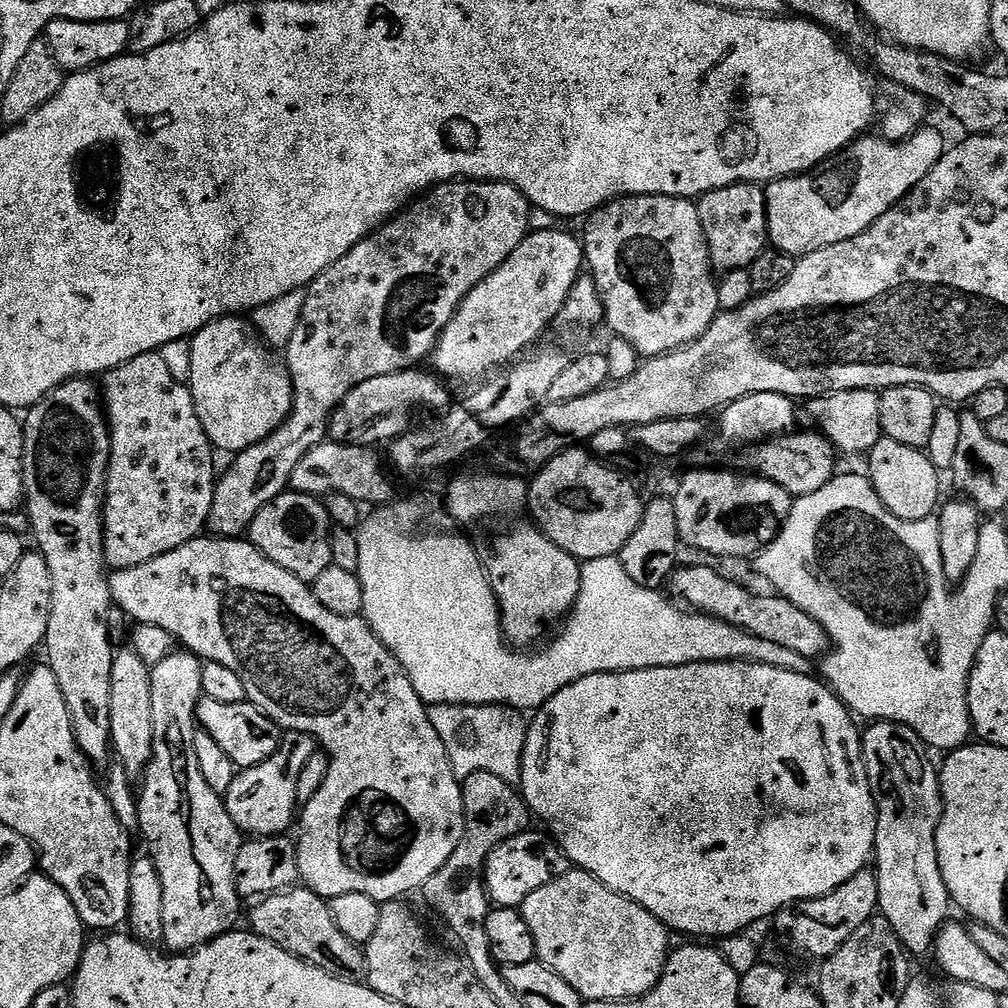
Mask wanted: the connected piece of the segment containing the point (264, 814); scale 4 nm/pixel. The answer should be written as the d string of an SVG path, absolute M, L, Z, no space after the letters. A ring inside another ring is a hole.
M285 731L283 733L282 739L280 741L280 745L278 746L278 750L271 756L270 758L266 758L266 762L258 762L258 766L250 766L249 768L241 768L237 771L236 777L234 778L234 782L230 782L230 790L226 793L223 793L222 799L224 805L226 806L226 810L230 814L230 818L234 822L234 826L241 834L248 838L259 838L262 836L283 836L289 830L288 827L293 827L294 821L298 816L298 778L302 778L302 766L306 766L306 762L310 762L310 758L314 755L314 753L318 751L318 745L314 737L310 734L302 734L301 732L290 732Z

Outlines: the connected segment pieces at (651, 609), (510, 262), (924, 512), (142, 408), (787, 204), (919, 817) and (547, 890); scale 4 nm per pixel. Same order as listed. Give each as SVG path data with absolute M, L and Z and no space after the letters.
M416 496L413 500L393 499L391 502L369 512L372 513L369 516L367 513L361 519L359 528L355 529L356 537L358 538L358 570L356 575L360 577L362 582L363 619L367 620L376 637L389 648L394 654L394 658L398 658L398 662L406 670L406 674L410 678L418 698L424 701L425 705L431 706L428 708L430 722L434 722L434 730L438 730L438 738L442 738L442 746L446 746L446 754L450 758L450 766L454 770L454 774L461 778L485 772L486 774L498 774L498 778L502 778L513 786L519 785L520 775L522 774L522 754L526 750L529 726L526 716L524 720L524 716L520 712L535 713L536 709L541 708L546 702L550 702L550 698L554 698L554 694L558 694L558 690L562 690L566 686L578 682L578 678L586 678L590 674L598 674L599 672L637 672L647 668L669 668L670 666L682 666L683 664L736 660L773 665L775 668L786 669L791 672L799 669L800 658L793 651L783 649L782 646L777 646L774 642L767 642L765 639L751 636L740 627L730 626L726 622L722 622L721 619L715 619L703 612L685 610L679 603L669 599L667 595L664 597L665 593L663 591L640 588L638 582L634 582L634 578L630 578L630 574L626 574L626 570L620 565L619 556L594 558L581 563L580 593L576 599L576 605L573 606L572 611L568 613L563 621L562 627L559 629L561 632L556 637L554 637L555 635L551 637L551 640L553 640L549 648L513 650L508 641L504 639L504 631L500 629L500 607L496 605L496 596L492 593L488 577L484 575L484 567L480 565L480 559L475 548L472 547L471 539L459 531L456 531L456 533L448 529L450 517L441 505L439 508L438 505L431 504L430 501Z
M529 231L524 241L514 250L514 254L510 254L510 258L502 262L502 266L498 266L494 274L490 274L478 286L474 286L474 290L470 290L470 294L460 304L456 317L446 326L430 357L431 363L436 363L435 371L441 377L449 376L452 380L479 381L503 369L521 354L527 353L533 347L531 344L547 328L553 327L556 315L562 310L570 290L576 285L577 278L582 275L584 263L584 249L577 237L575 240L568 232Z
M881 438L872 447L871 452L867 453L866 460L868 460L866 472L878 498L882 498L884 505L895 516L903 520L924 520L937 511L938 505L941 503L941 473L932 464L927 451L902 446L902 442Z
M147 352L138 358L130 358L130 362L103 373L103 380L102 403L108 417L108 428L112 432L112 453L108 463L106 486L104 487L104 558L107 567L115 570L117 568L142 566L142 562L150 562L150 558L158 558L170 550L178 550L178 546L197 539L207 529L210 506L214 506L214 490L218 479L218 468L216 472L216 460L212 457L214 449L196 413L196 403L192 397L191 387L188 384L178 382L174 378L174 374L170 374L170 369L167 368L166 362L162 362L159 352Z
M921 126L908 139L898 141L865 134L811 172L772 181L764 194L771 247L797 258L809 256L814 250L846 242L878 222L944 156L943 134L928 127Z
M877 720L869 723L862 732L860 753L864 756L866 786L872 792L876 803L876 865L878 878L879 915L890 922L894 934L903 942L913 957L923 952L931 953L940 929L949 919L950 897L948 887L938 866L936 835L944 813L944 799L940 796L940 774L937 765L932 765L929 749L913 728L904 724L893 724L891 720Z
M570 870L550 886L534 890L522 906L526 926L534 934L536 960L545 964L558 978L565 980L580 995L581 1001L589 1000L638 1000L664 977L664 967L670 955L668 936L670 929L650 910L638 902L610 890L588 872Z

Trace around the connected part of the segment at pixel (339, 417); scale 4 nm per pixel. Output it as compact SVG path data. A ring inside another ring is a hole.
M420 366L404 368L401 372L382 374L382 378L370 378L370 382L354 386L354 390L350 390L332 411L332 421L328 424L331 443L359 448L372 448L376 444L384 446L404 435L404 412L410 412L414 407L443 409L449 400L447 390L440 385L441 377L435 371L423 372L422 369Z

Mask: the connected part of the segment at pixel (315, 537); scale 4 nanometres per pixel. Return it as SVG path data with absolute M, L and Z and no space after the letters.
M289 490L258 510L246 536L257 550L270 558L270 562L278 562L282 570L290 570L290 574L298 578L315 582L322 570L332 567L330 538L333 527L323 503L317 497Z

